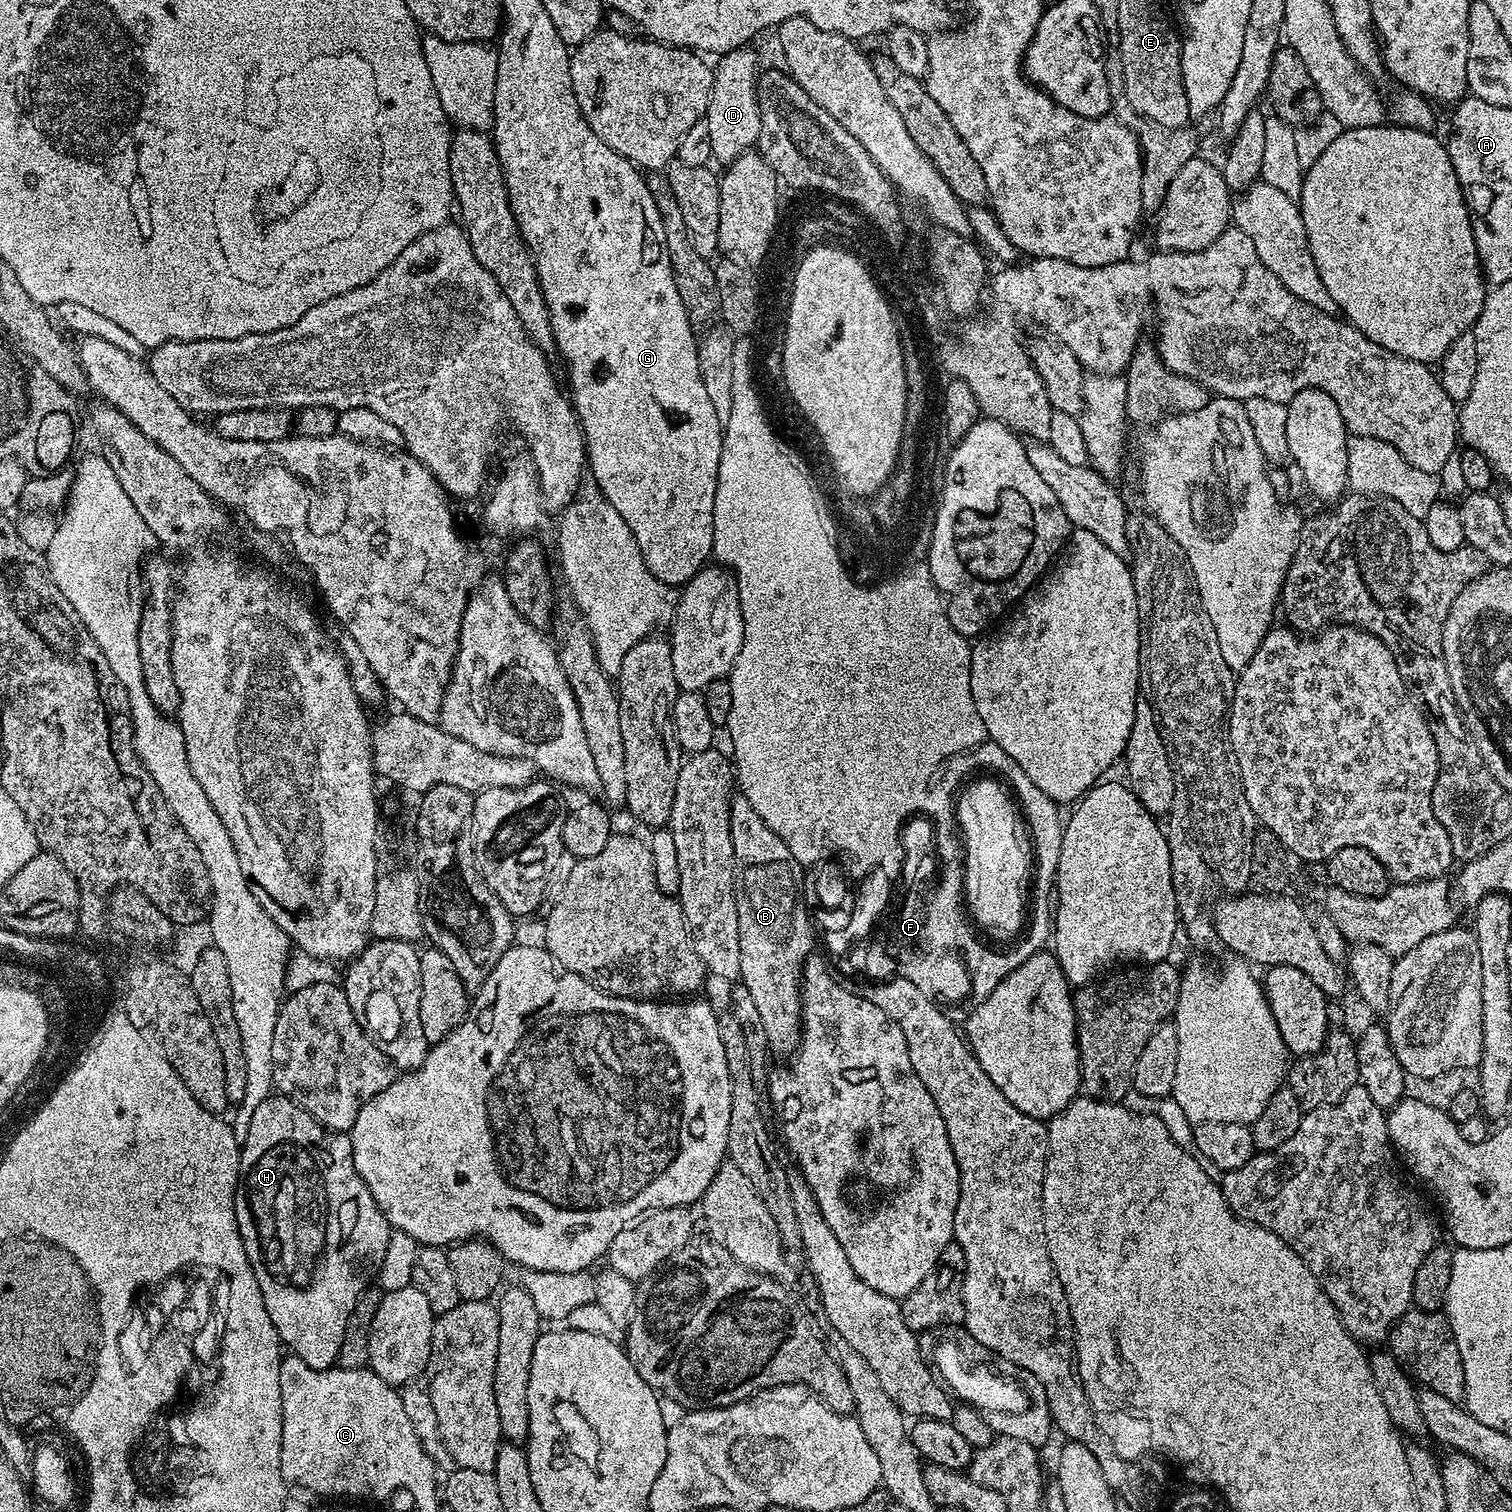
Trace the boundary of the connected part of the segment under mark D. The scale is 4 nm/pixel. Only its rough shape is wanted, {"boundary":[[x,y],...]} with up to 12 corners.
{"boundary":[[751,47],[712,69],[706,119],[713,161],[727,166],[760,139]]}

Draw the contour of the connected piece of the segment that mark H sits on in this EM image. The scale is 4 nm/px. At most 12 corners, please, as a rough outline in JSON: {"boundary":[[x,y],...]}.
{"boundary":[[270,1098],[236,1221],[280,1343],[324,1372],[393,1229],[351,1135]]}

